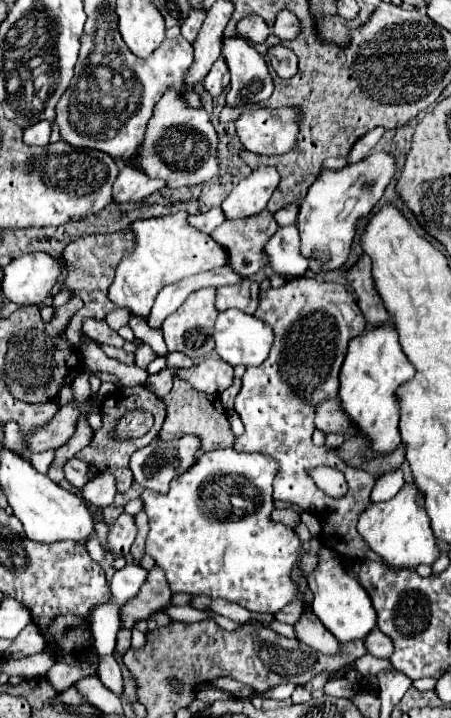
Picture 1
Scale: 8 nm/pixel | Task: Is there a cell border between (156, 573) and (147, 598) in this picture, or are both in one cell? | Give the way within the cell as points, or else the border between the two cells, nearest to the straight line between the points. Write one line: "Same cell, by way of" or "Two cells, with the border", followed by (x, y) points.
Same cell, by way of (155, 586)

